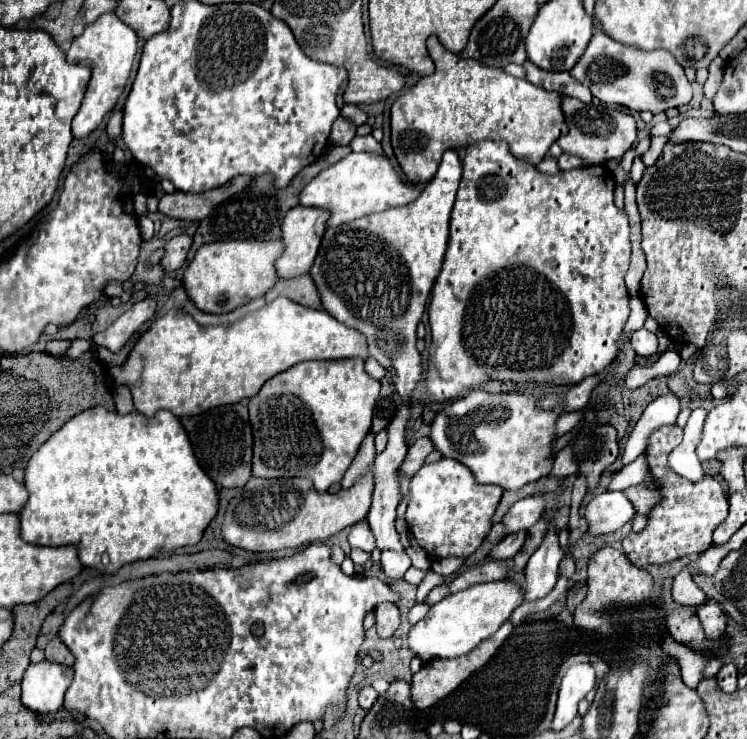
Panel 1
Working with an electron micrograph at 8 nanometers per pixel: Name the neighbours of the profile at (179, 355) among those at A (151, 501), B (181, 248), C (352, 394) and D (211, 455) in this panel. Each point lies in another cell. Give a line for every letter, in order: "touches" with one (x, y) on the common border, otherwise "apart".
A: touches (156, 412)
B: apart
C: touches (300, 362)
D: touches (211, 408)

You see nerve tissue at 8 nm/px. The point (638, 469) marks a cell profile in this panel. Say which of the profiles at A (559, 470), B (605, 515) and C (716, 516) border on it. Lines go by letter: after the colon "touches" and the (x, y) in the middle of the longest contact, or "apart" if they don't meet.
A: apart
B: touches (615, 490)
C: touches (647, 460)

